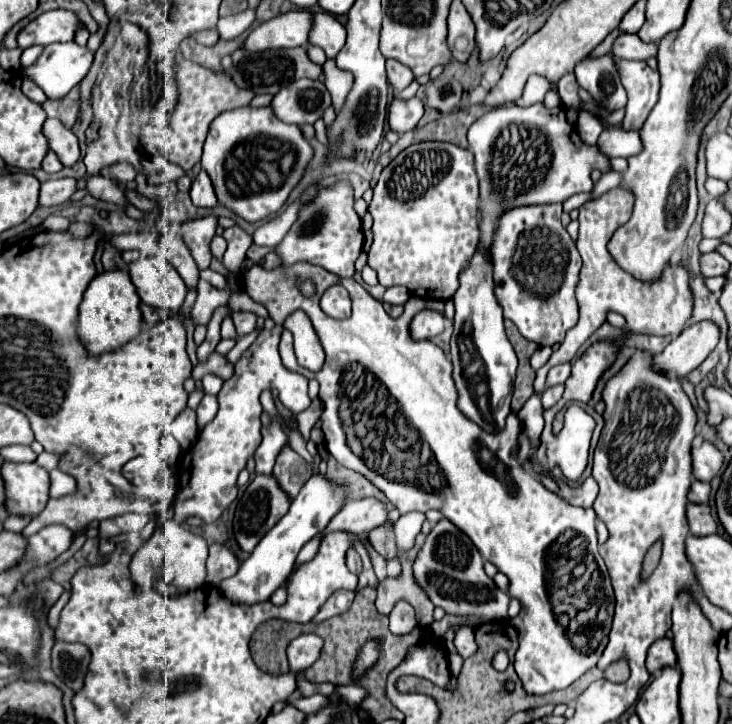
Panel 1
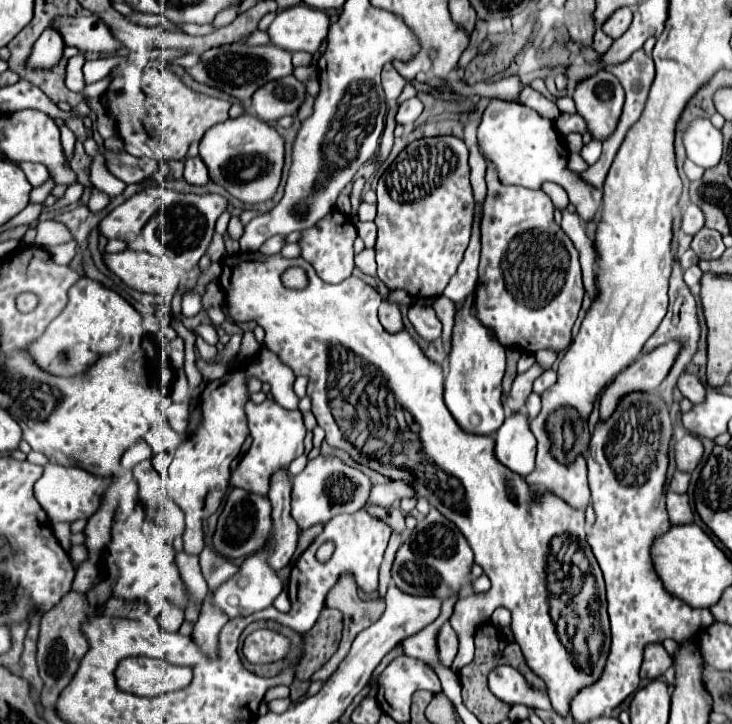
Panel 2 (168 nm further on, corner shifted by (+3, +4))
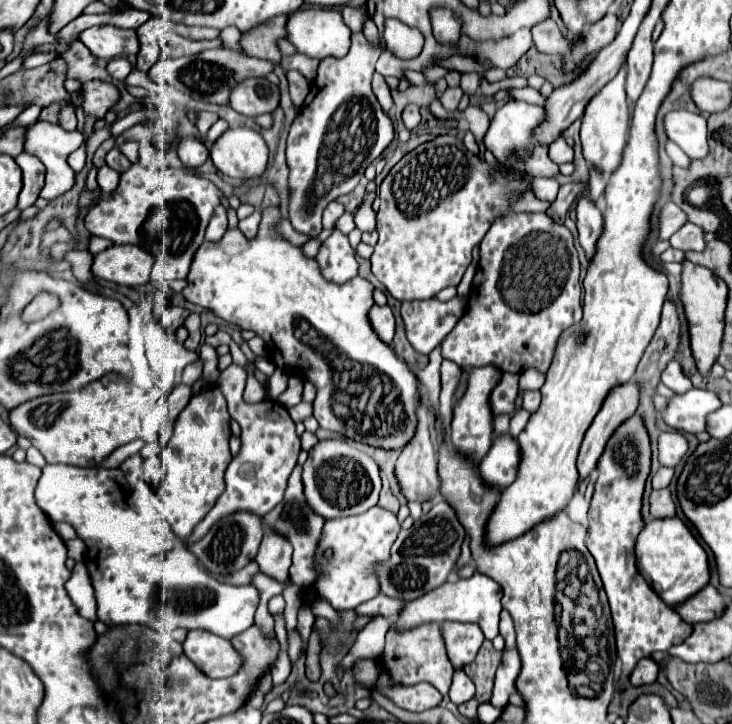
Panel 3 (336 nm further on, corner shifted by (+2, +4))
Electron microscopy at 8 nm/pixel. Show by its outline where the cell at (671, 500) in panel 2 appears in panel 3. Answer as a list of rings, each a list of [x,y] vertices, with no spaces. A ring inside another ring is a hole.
[[[653,490],[649,500],[651,500],[653,518],[673,518],[673,516],[677,516],[675,502],[673,502],[669,490]]]

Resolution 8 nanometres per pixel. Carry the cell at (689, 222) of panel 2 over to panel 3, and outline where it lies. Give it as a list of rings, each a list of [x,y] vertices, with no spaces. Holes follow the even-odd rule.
[[[673,202],[665,204],[665,208],[661,210],[661,216],[659,216],[659,238],[661,240],[669,240],[683,224],[687,224],[687,214]]]

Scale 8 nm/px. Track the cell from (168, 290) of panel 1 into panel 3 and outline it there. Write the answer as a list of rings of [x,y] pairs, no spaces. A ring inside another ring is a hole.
[[[117,246],[103,250],[101,254],[93,256],[93,274],[123,286],[145,286],[151,282],[151,272],[155,266],[155,256],[143,252],[137,246]]]

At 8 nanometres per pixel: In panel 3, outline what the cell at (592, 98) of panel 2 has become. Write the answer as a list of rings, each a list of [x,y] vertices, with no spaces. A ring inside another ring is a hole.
[[[625,68],[619,70],[619,74],[597,92],[583,114],[581,124],[581,144],[583,144],[583,156],[591,166],[599,168],[609,176],[621,162],[623,146],[627,140],[627,128],[629,128],[629,112],[627,112],[627,100],[625,100]]]

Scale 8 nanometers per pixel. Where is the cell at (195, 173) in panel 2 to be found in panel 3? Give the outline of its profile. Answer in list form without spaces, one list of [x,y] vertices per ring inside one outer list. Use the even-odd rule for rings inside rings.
[[[183,138],[179,142],[177,154],[179,154],[183,166],[189,168],[189,170],[197,170],[209,158],[207,146],[201,140],[197,140],[197,138]]]

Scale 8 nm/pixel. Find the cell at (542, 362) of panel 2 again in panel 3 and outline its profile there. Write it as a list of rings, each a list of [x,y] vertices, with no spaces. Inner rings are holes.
[[[527,368],[525,372],[521,372],[521,380],[519,380],[519,388],[521,390],[539,390],[539,386],[543,386],[545,374],[535,370],[535,368]]]

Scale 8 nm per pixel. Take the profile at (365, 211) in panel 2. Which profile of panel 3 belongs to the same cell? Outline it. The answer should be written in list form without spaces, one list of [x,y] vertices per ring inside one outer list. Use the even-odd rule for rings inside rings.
[[[365,192],[357,214],[355,214],[355,224],[361,232],[365,230],[373,230],[375,228],[375,210],[373,210],[373,200],[375,200],[375,192]]]

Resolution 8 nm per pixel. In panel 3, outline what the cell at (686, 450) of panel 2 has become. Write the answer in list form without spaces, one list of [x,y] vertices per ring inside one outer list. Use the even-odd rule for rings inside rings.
[[[663,432],[659,436],[659,462],[663,466],[677,466],[689,450],[689,442],[681,432]]]

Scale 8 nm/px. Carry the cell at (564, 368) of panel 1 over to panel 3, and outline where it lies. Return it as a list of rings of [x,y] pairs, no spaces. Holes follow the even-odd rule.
[[[527,390],[523,394],[523,408],[529,412],[535,412],[535,408],[539,408],[541,402],[541,392],[539,390]]]

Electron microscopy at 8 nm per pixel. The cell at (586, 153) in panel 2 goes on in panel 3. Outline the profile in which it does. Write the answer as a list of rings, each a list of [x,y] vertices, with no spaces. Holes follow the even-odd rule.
[[[589,166],[589,176],[591,176],[589,178],[589,198],[597,200],[605,190],[605,176],[603,176],[603,172],[595,170],[593,166]]]

